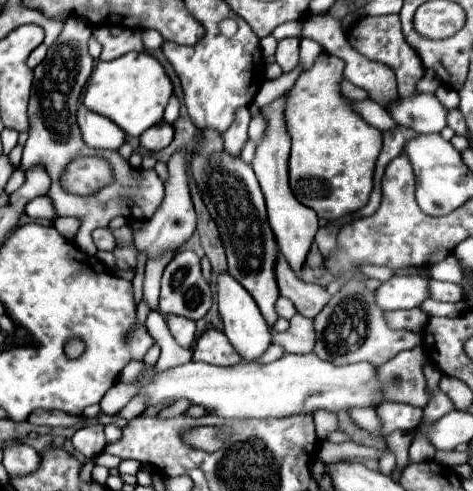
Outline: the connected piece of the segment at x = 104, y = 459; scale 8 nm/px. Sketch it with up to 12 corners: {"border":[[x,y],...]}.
{"border":[[107,452],[95,456],[95,464],[108,469],[118,467],[123,458]]}

